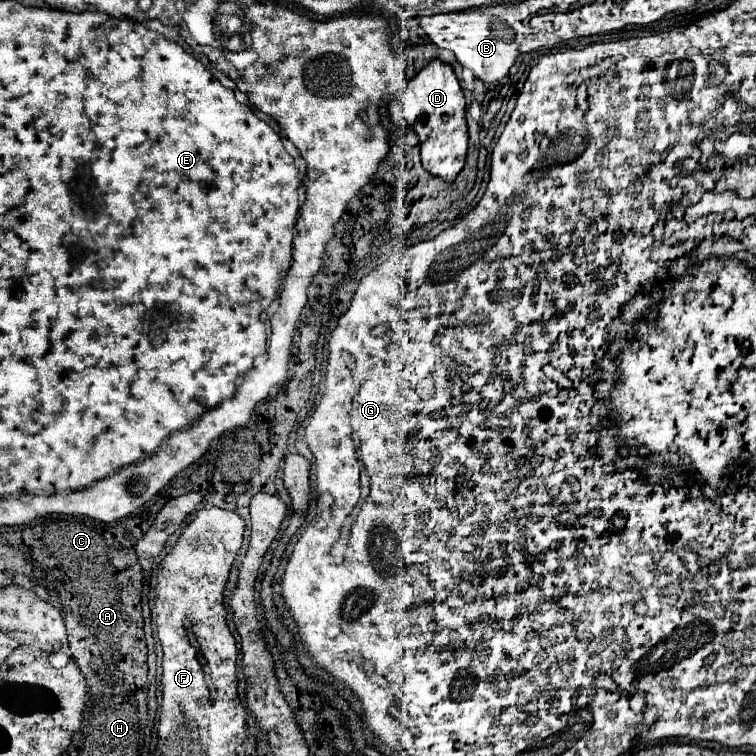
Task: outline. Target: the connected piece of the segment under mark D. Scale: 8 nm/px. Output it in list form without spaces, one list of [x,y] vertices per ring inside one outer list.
[[[439,60],[429,62],[405,88],[405,94],[399,100],[405,120],[417,132],[421,140],[421,162],[427,172],[453,182],[461,168],[465,166],[469,134],[465,122],[465,96],[459,86],[459,80],[449,64]]]

